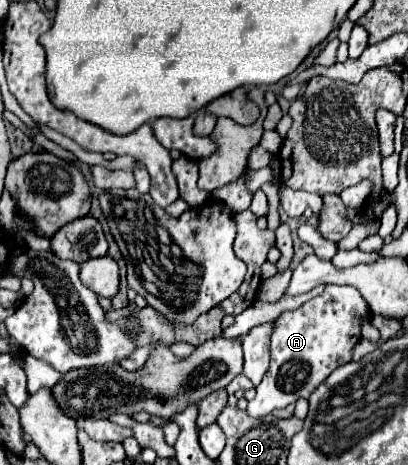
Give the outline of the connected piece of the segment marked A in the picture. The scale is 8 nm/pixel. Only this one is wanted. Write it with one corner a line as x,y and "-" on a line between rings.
327,285
319,297
303,303
295,311
281,313
273,323
269,369
257,385
255,399
247,405
247,413
251,417
263,417
273,409
295,403
299,397
309,399
313,389
317,389
331,371
351,361
353,347
361,339
361,321
367,321
367,317
369,307
365,299
349,285

